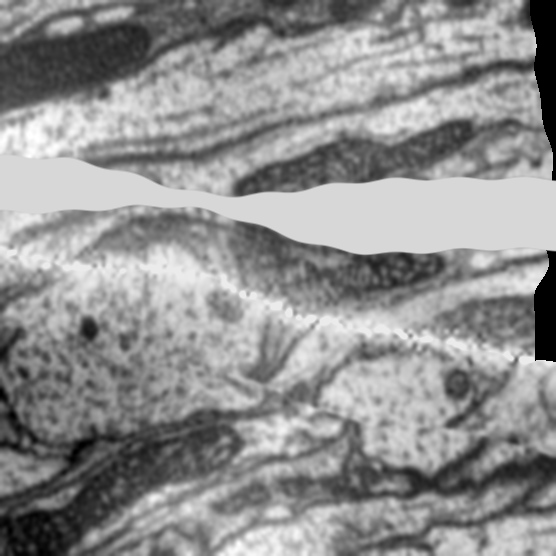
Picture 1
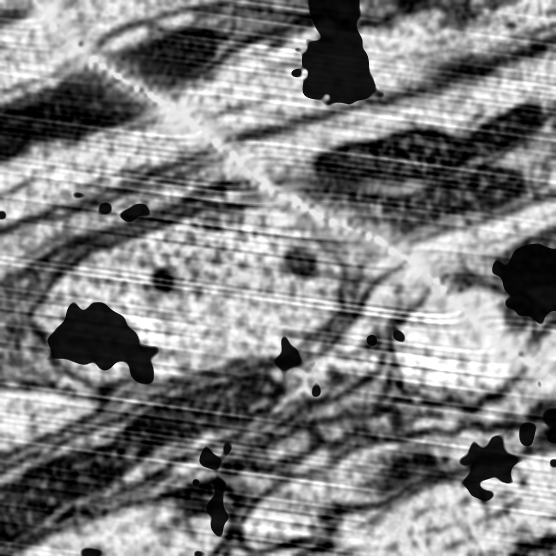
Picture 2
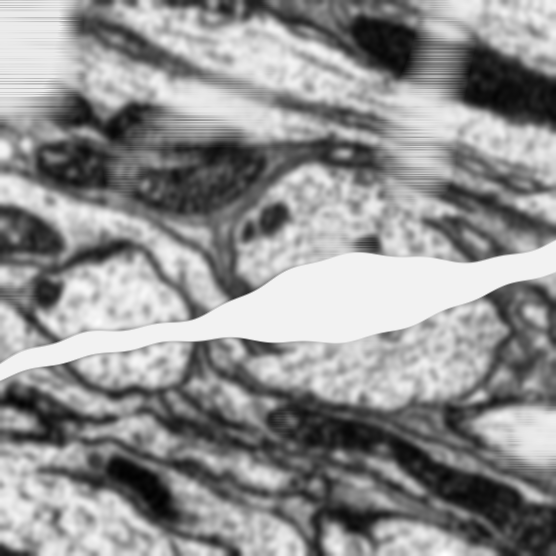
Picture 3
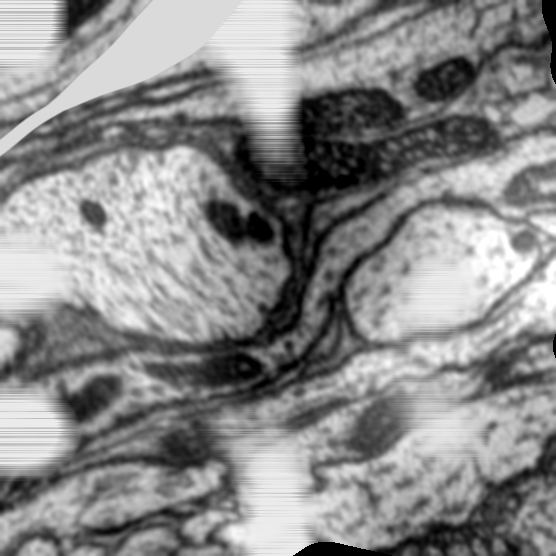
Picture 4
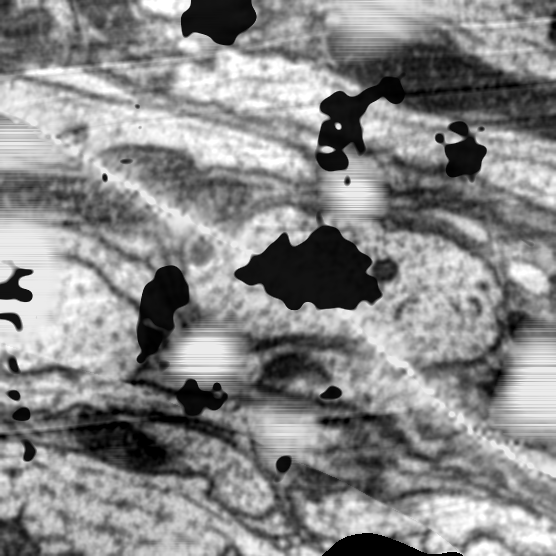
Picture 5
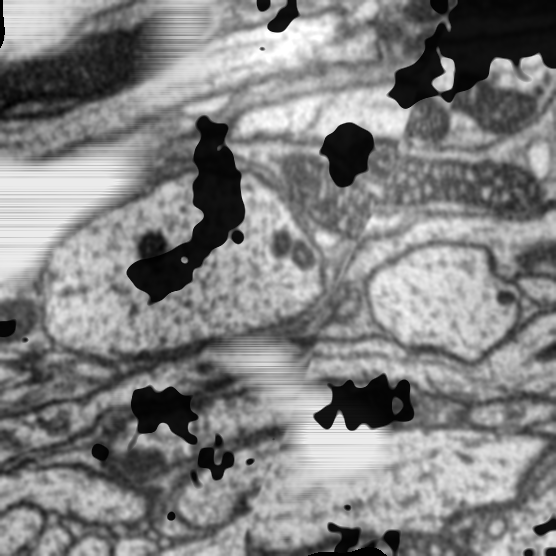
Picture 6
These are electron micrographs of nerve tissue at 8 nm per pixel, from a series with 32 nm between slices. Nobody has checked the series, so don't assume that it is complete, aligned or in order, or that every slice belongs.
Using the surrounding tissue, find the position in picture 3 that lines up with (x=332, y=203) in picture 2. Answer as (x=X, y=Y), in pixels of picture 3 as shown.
(x=228, y=173)

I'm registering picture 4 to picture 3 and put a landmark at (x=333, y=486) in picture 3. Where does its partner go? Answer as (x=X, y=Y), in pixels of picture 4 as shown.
(x=213, y=424)

